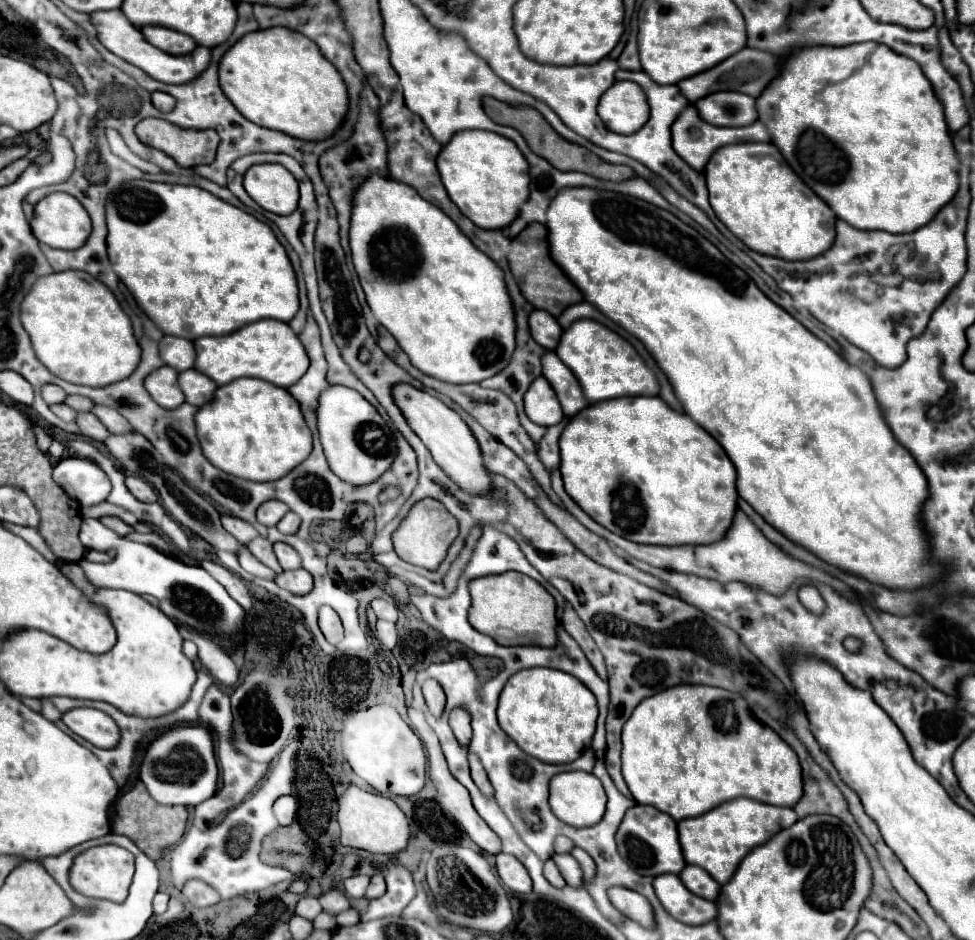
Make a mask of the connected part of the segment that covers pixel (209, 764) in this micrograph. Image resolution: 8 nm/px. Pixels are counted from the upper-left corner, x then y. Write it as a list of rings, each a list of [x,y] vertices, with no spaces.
[[[181,726],[159,736],[145,754],[145,760],[139,770],[139,778],[147,786],[149,794],[159,804],[183,804],[197,806],[205,798],[211,798],[217,790],[217,760],[211,752],[213,740],[205,726]]]

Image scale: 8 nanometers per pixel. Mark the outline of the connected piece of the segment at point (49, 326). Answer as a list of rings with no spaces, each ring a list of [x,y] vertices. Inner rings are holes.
[[[69,270],[39,278],[21,304],[21,322],[31,336],[37,358],[49,368],[49,372],[71,384],[93,388],[109,386],[113,382],[125,380],[127,374],[133,372],[133,368],[137,368],[137,362],[141,360],[141,346],[133,334],[131,318],[109,288],[85,272]]]

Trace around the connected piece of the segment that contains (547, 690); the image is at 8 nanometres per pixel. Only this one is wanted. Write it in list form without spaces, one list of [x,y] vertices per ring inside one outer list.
[[[527,668],[513,674],[505,684],[497,718],[507,736],[529,756],[549,764],[567,764],[591,748],[597,726],[597,700],[575,676],[553,668]]]

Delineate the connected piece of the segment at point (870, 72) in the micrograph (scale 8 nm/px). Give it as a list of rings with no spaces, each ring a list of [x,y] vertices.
[[[877,42],[851,44],[851,46],[841,46],[841,48],[813,46],[813,48],[805,48],[805,50],[787,54],[783,58],[785,58],[783,72],[757,98],[759,120],[763,124],[767,124],[769,134],[773,138],[771,142],[781,150],[781,154],[785,156],[789,166],[793,170],[797,170],[797,174],[803,178],[803,182],[819,198],[823,198],[829,204],[829,208],[837,214],[837,218],[849,222],[851,226],[857,226],[859,230],[883,230],[883,232],[891,232],[891,234],[907,234],[907,232],[913,232],[913,230],[925,226],[927,222],[931,222],[935,218],[935,214],[941,210],[941,206],[949,204],[949,198],[953,198],[953,194],[957,194],[957,186],[959,186],[959,176],[957,176],[959,158],[957,158],[957,150],[953,150],[953,138],[951,138],[951,132],[945,122],[943,104],[935,96],[931,82],[927,80],[927,76],[923,74],[921,66],[915,60],[901,56],[901,54],[893,52],[891,48],[887,48],[885,44],[877,44]]]

